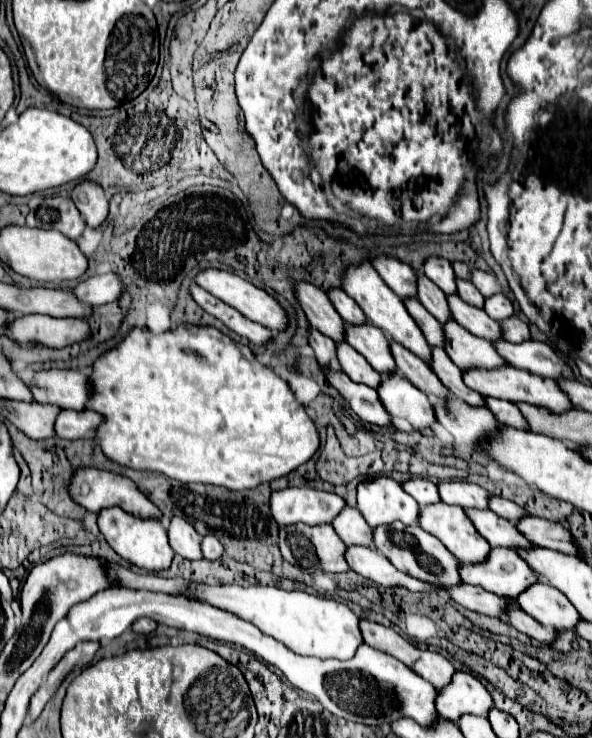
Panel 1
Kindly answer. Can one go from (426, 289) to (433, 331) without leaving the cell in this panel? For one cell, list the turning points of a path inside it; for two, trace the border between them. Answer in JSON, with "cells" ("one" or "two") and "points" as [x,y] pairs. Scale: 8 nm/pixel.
{"cells":"two","points":[[417,298],[418,301],[420,301],[420,303],[422,303],[422,305],[424,305],[424,307],[438,321],[440,321],[441,324],[443,324]]}

